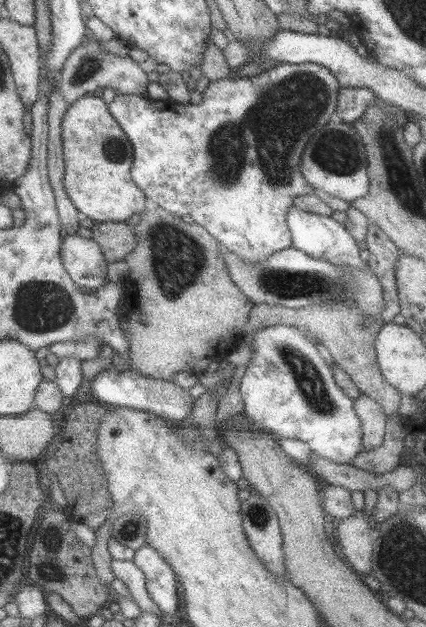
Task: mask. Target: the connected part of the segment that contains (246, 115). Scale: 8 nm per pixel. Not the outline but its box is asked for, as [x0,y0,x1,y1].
[109,63,340,262]

